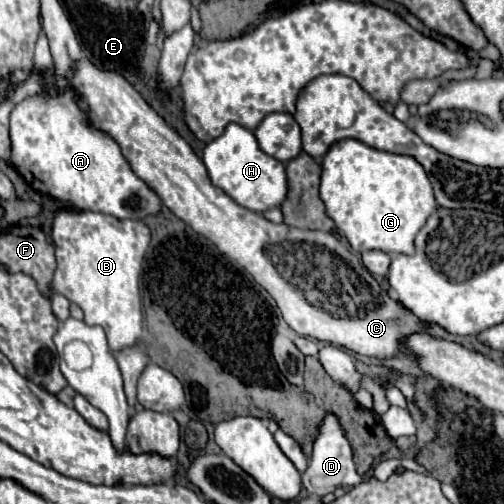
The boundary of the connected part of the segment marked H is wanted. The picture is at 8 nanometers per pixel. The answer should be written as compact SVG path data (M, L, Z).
M230 123L222 137L206 145L202 159L212 183L220 187L226 195L230 195L238 205L250 211L264 213L268 209L280 207L282 199L286 199L286 165L266 155L258 147L252 131L244 129L242 125Z

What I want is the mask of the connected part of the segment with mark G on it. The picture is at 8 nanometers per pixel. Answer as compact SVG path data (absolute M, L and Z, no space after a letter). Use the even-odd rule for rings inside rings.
M342 139L330 147L330 151L322 159L322 183L320 197L326 205L328 217L336 223L336 227L346 235L352 249L356 253L364 253L370 249L384 251L388 255L394 253L414 253L414 237L424 227L426 219L436 211L436 199L430 185L430 179L424 167L410 155L396 155L388 151L380 151L368 147L356 139Z

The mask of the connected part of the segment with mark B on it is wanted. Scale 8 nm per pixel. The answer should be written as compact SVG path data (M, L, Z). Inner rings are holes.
M60 211L52 223L52 241L58 261L52 277L52 289L66 295L84 311L84 323L104 327L112 351L134 345L142 335L142 301L138 281L144 253L150 245L150 227L140 219L114 219L112 215L96 211Z

